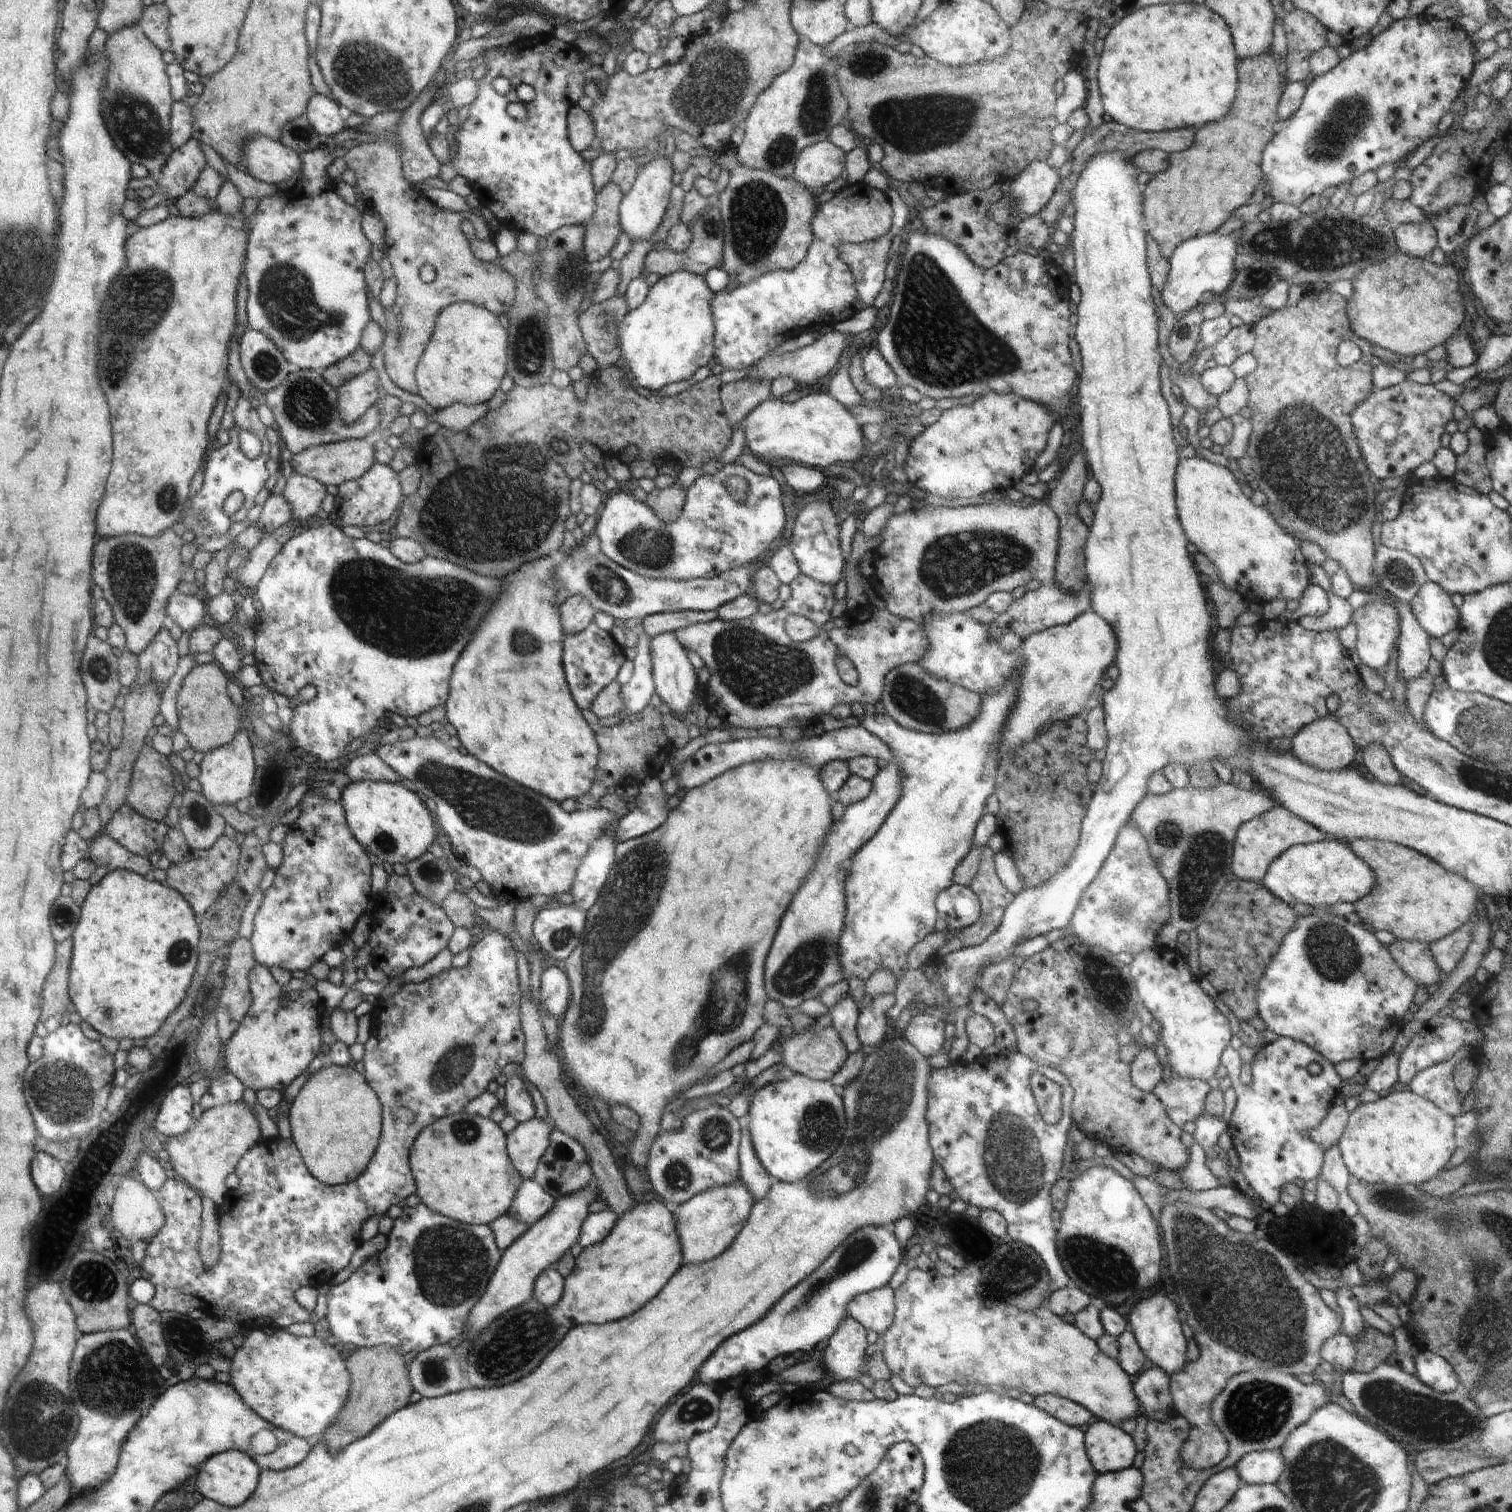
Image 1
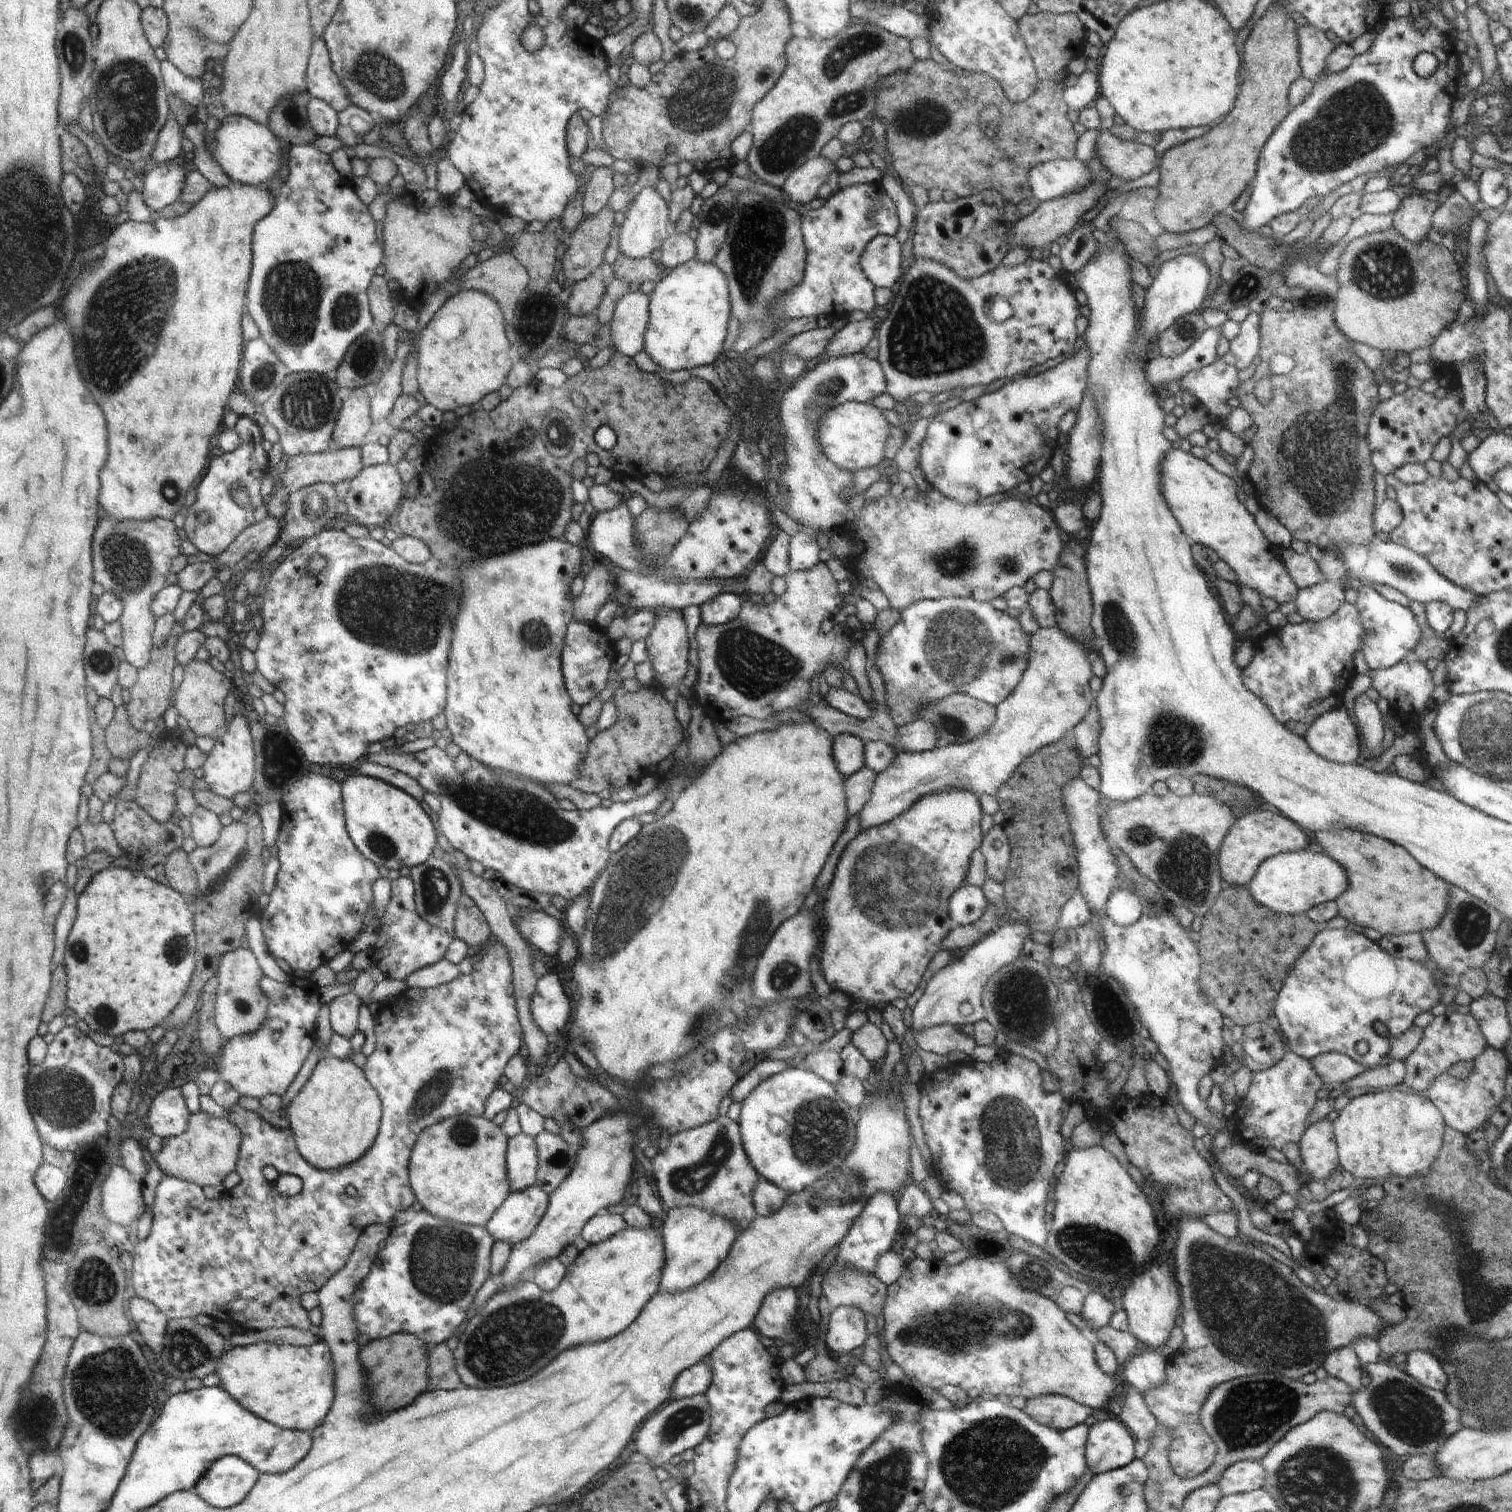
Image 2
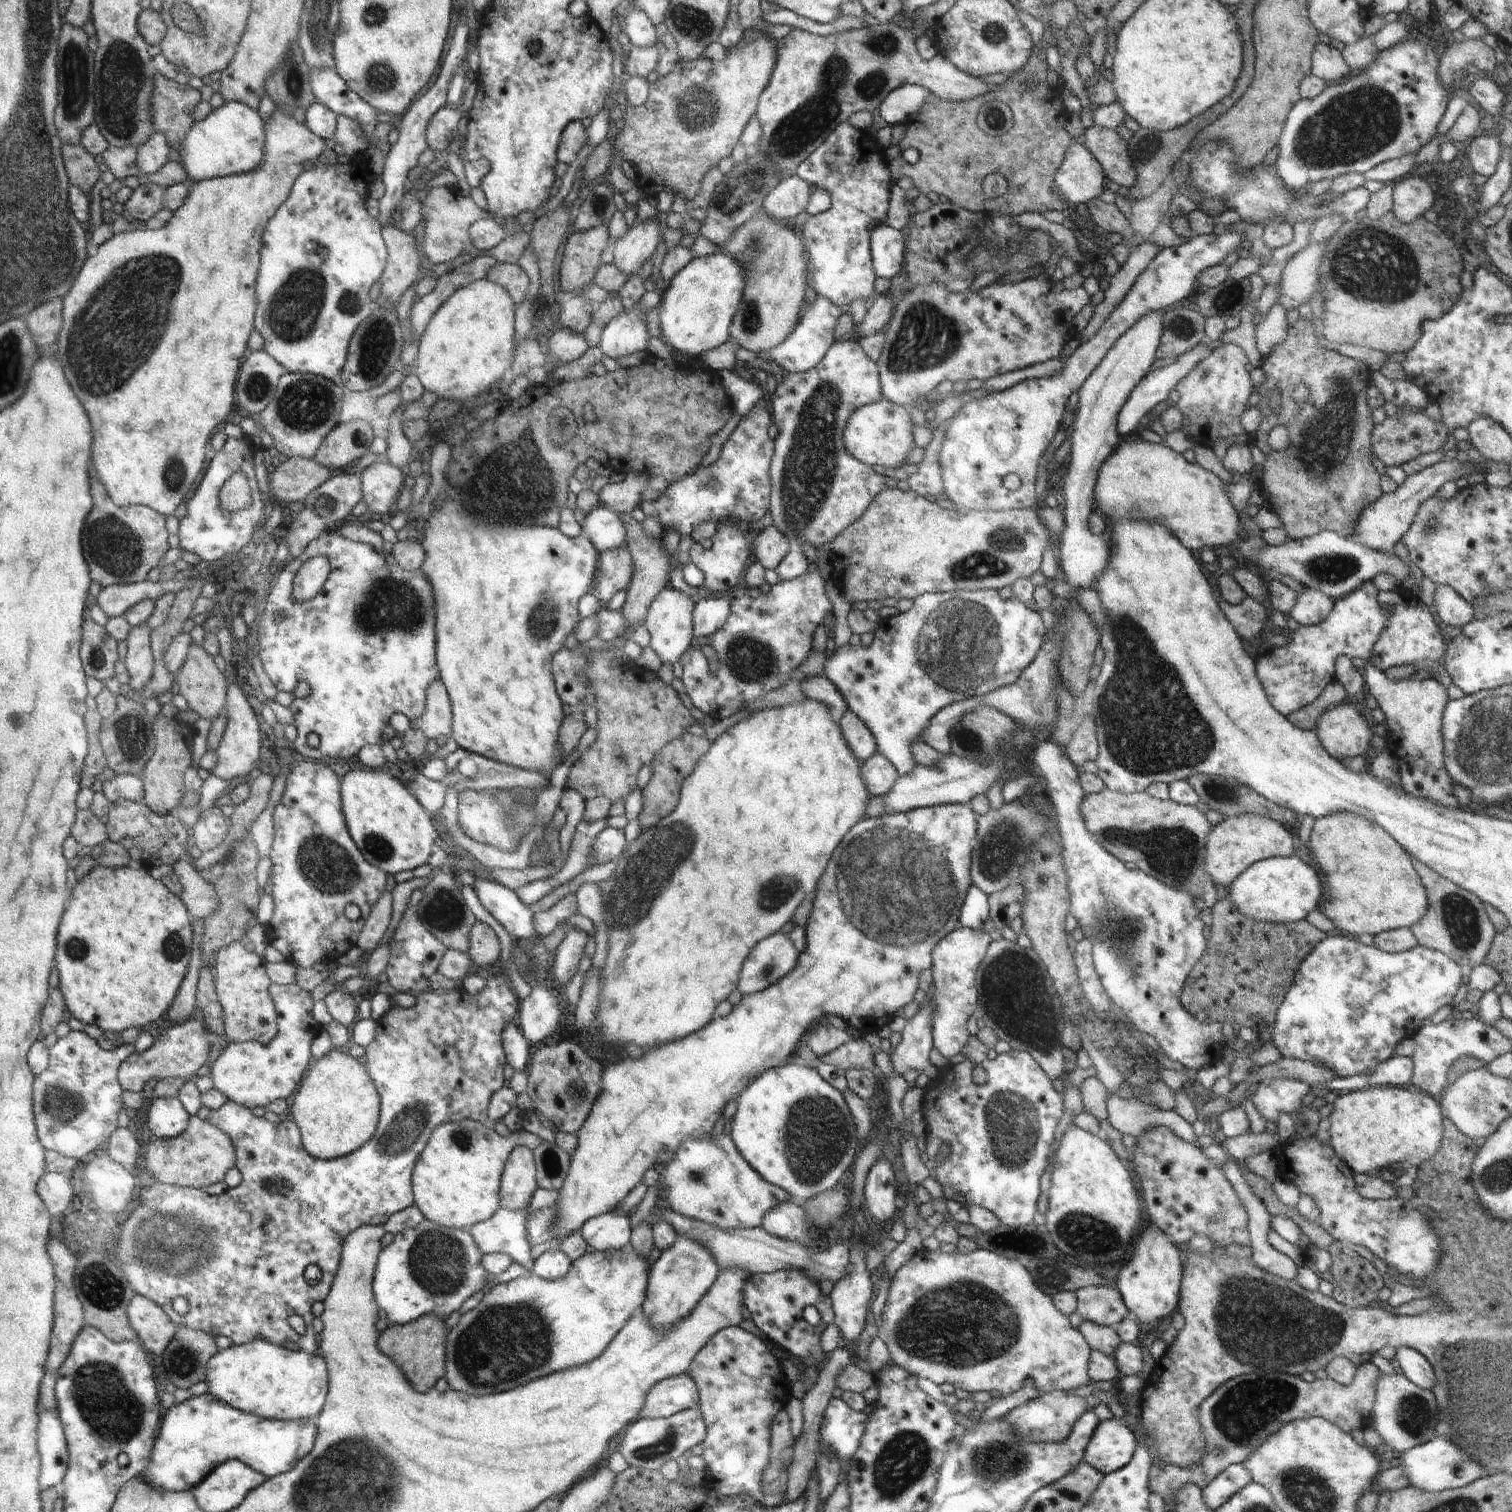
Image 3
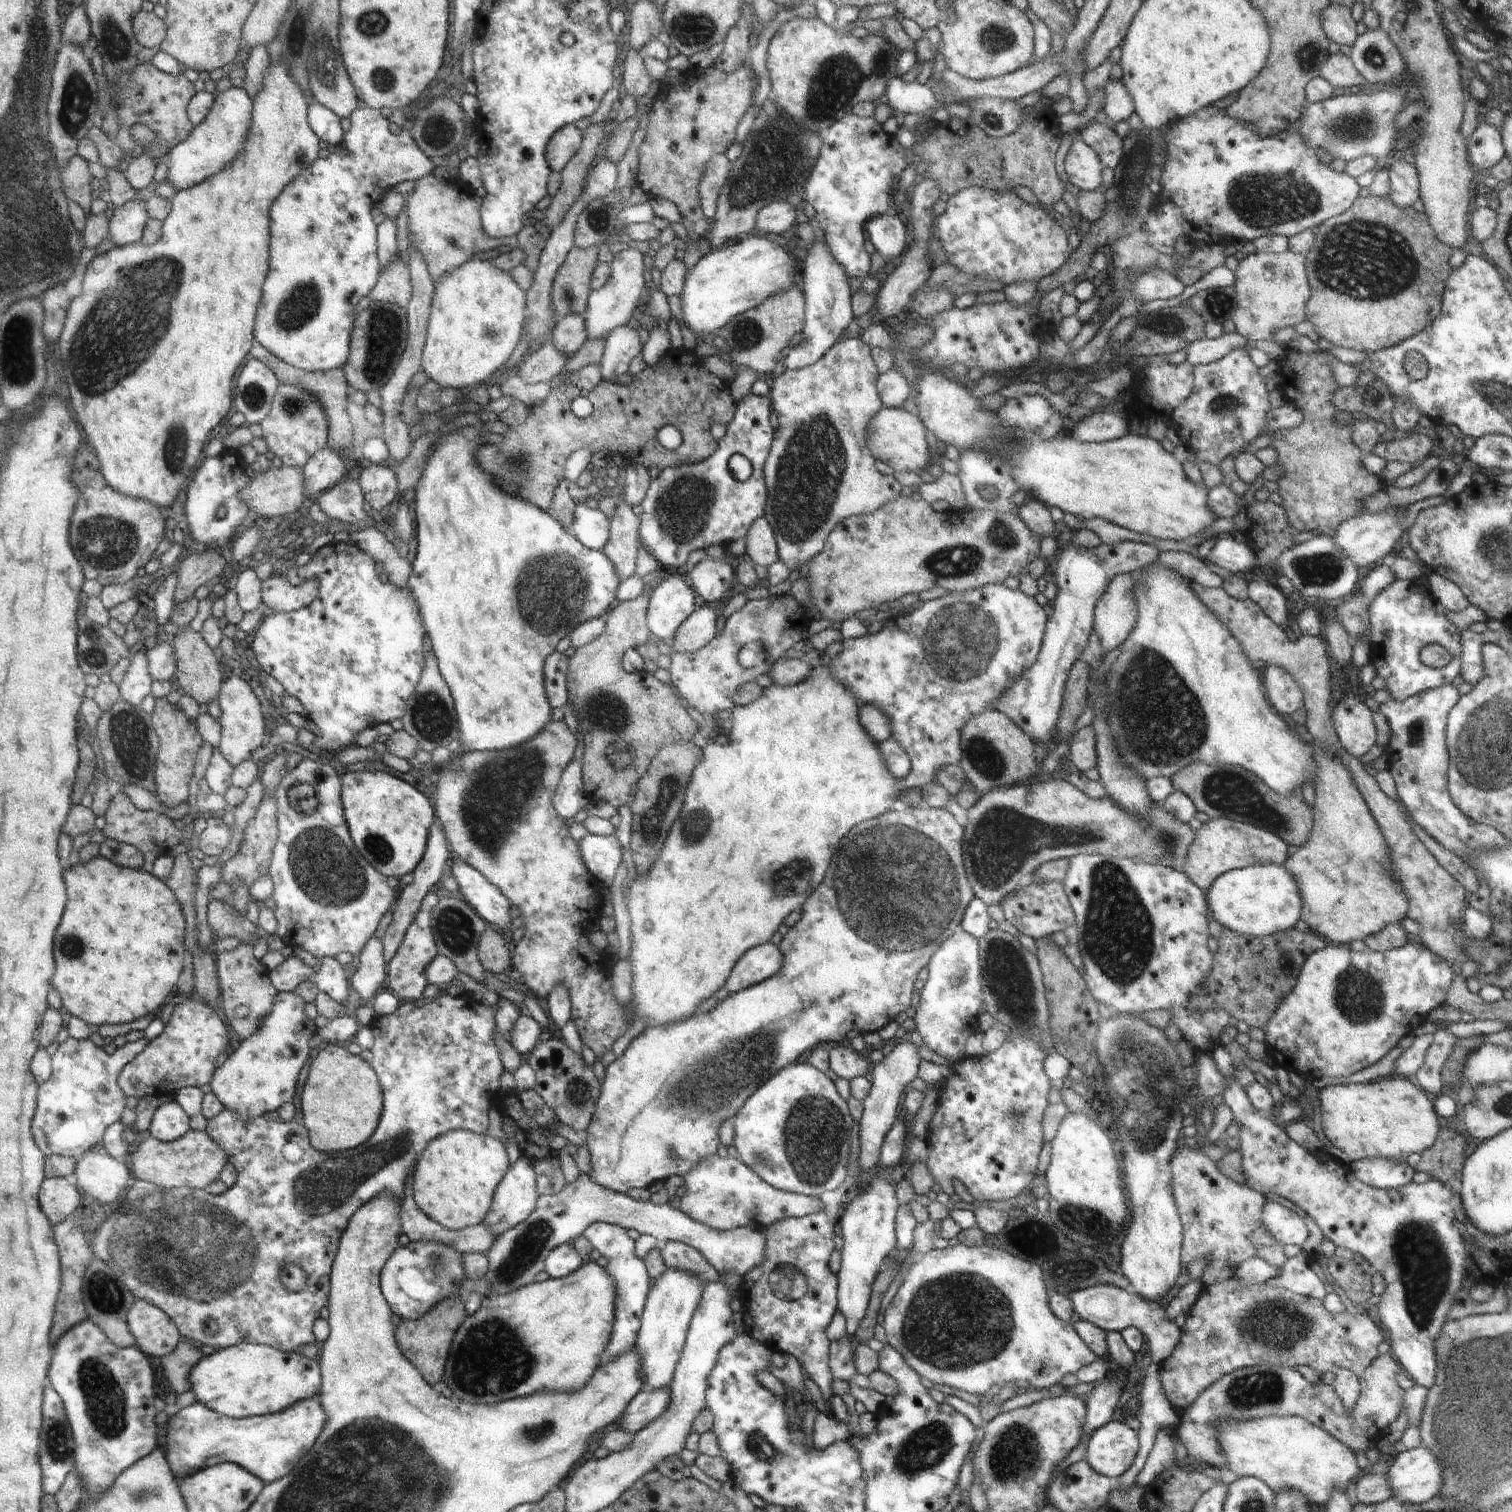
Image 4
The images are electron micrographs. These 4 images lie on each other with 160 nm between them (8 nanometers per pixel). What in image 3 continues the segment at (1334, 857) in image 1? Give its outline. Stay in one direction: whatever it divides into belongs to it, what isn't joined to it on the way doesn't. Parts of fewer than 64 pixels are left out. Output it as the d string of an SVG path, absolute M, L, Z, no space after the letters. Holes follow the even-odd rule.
M1296 854L1289 857L1270 857L1259 860L1248 866L1229 884L1221 889L1225 892L1235 907L1248 918L1259 923L1291 923L1305 920L1306 916L1318 906L1322 896L1322 882L1318 873L1306 861L1299 859Z

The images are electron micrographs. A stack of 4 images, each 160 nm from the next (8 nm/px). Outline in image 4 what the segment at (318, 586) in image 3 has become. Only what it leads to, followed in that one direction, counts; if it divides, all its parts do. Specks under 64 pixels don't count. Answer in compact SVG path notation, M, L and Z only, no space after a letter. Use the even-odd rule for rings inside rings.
M276 573L261 582L262 604L268 612L287 613L309 605L317 595L315 580L306 581L302 586L293 585L284 573Z

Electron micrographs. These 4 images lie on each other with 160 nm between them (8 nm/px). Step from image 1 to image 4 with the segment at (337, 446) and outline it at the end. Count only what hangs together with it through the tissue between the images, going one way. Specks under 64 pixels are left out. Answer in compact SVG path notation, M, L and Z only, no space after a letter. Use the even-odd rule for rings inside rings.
M292 467L267 468L252 476L251 481L239 492L249 510L256 510L262 517L282 517L298 511L307 502L305 498L304 474Z

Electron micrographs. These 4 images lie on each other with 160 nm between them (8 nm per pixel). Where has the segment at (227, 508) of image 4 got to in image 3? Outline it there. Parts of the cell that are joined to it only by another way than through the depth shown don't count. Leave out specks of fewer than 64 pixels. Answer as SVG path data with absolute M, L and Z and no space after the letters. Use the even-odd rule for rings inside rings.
M245 436L246 444L228 437L224 446L213 453L208 461L207 469L200 477L200 482L192 493L186 506L186 515L180 520L178 529L178 538L180 539L179 548L188 550L197 554L199 558L213 563L220 560L229 553L238 553L240 548L244 548L261 519L264 500L266 496L260 493L258 489L255 470L253 469L254 448L251 441ZM242 473L247 480L250 492L250 504L240 512L231 513L229 510L223 510L220 506L219 490L221 486L234 474Z

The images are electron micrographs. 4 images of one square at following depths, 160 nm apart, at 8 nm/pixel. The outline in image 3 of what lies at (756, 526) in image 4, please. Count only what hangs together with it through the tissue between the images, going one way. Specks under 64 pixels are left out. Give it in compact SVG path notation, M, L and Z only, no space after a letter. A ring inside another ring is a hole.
M769 525L754 536L754 556L766 569L775 569L790 550L788 539L774 525Z

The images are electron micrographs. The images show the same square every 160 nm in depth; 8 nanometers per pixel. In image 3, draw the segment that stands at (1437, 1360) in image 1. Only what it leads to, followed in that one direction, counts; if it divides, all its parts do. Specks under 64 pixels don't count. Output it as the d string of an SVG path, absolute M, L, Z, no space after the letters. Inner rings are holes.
M1400 1347L1396 1359L1405 1377L1423 1389L1431 1389L1436 1384L1435 1372L1427 1358L1416 1349Z

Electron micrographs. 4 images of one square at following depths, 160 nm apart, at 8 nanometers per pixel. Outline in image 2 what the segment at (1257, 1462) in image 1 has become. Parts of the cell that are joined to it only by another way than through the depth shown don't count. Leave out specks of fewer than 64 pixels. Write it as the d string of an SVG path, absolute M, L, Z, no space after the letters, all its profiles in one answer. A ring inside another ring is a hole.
M1238 1461L1226 1468L1217 1485L1222 1496L1228 1496L1260 1489L1264 1479L1264 1469L1260 1463Z

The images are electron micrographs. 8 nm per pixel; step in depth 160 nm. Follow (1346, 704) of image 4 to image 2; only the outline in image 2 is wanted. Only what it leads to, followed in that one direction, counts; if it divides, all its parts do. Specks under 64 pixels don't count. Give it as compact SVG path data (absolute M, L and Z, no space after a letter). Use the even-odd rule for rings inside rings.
M1341 705L1317 716L1304 738L1308 746L1322 758L1352 764L1360 756L1359 735L1353 715Z

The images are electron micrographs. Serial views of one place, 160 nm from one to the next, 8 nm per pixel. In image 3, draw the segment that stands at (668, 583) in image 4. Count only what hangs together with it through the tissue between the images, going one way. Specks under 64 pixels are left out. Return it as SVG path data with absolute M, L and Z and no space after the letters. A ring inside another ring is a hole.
M670 584L657 594L656 600L649 606L648 616L644 624L650 632L650 647L660 657L661 662L668 662L670 666L678 666L686 654L690 654L690 646L698 642L694 634L694 613L697 603L690 594L674 589Z

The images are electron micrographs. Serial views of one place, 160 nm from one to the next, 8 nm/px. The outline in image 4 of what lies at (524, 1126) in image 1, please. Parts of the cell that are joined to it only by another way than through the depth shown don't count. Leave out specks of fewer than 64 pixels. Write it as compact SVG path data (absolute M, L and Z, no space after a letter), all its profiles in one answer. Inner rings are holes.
M521 1156L496 1188L492 1208L482 1225L498 1236L525 1221L540 1198L536 1178L535 1165Z

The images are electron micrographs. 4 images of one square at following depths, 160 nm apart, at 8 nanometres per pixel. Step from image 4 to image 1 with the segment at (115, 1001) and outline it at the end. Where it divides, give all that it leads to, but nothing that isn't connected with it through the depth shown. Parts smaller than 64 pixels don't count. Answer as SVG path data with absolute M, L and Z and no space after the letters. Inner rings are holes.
M116 869L110 871L97 885L92 886L83 907L83 918L74 936L74 946L76 956L74 956L74 966L71 973L71 996L73 1000L73 1010L77 1010L83 1020L91 1024L102 1035L116 1038L118 1041L124 1038L148 1038L158 1032L158 1028L168 1020L170 1013L177 1009L177 1006L184 1000L190 978L197 972L196 960L198 958L198 942L200 942L200 932L198 924L194 920L193 907L190 902L184 900L184 895L176 892L173 887L162 886L159 881L146 880L143 874L128 870Z

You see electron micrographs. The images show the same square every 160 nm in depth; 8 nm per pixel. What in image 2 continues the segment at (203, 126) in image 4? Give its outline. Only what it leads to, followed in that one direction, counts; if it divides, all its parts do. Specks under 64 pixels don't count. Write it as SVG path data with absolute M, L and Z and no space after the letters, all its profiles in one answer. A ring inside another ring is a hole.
M234 115L220 123L206 147L231 181L264 186L279 172L283 164L284 155L280 145L277 135L269 129L269 125L254 122L254 119L244 115Z

